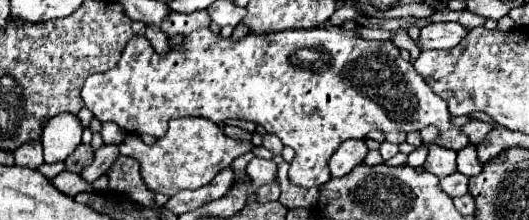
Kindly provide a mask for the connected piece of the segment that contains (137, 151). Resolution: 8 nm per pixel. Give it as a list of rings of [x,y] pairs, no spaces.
[[[183,117],[169,121],[169,131],[153,145],[145,145],[139,135],[127,135],[119,145],[121,155],[133,157],[141,165],[141,177],[153,193],[175,195],[183,189],[199,189],[207,185],[219,169],[231,165],[231,161],[247,151],[251,151],[251,141],[237,141],[223,133],[219,125],[201,117]]]

